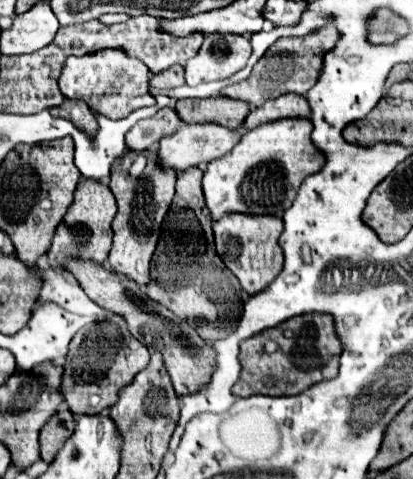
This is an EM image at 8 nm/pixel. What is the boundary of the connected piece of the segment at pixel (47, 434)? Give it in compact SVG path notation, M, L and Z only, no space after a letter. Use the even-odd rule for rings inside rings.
M47 423L39 433L39 453L45 463L51 463L63 441L71 435L71 431L57 423Z

